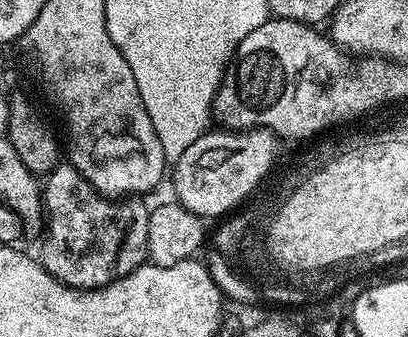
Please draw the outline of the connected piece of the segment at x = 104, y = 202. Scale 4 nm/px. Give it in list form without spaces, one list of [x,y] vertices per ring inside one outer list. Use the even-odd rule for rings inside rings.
[[[59,164],[50,171],[44,182],[42,192],[42,200],[44,203],[44,237],[42,242],[42,254],[40,253],[40,261],[44,269],[54,277],[58,282],[63,282],[65,286],[70,286],[74,290],[100,290],[103,286],[108,286],[128,276],[137,266],[143,265],[148,258],[148,220],[150,219],[151,207],[145,206],[145,201],[139,200],[137,197],[130,196],[125,200],[115,200],[107,198],[105,194],[99,194],[97,190],[92,188],[92,184],[88,184],[88,180],[84,180],[84,176],[69,164]]]

